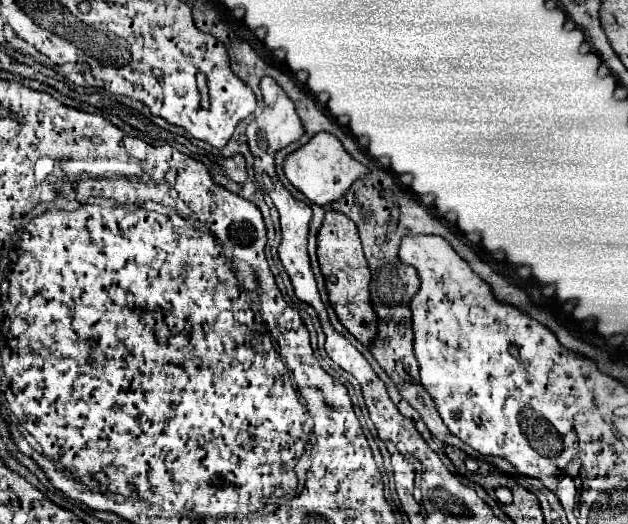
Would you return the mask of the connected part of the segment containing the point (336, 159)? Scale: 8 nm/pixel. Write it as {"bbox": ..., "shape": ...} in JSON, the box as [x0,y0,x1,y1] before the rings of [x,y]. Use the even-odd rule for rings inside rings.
{"bbox":[283,132,369,206],"shape":[[[317,132],[305,146],[297,148],[285,158],[283,172],[287,180],[309,198],[309,202],[325,206],[325,204],[331,204],[333,200],[339,200],[347,192],[347,188],[369,170],[367,166],[353,160],[351,154],[339,144],[339,140],[333,134]]]}

